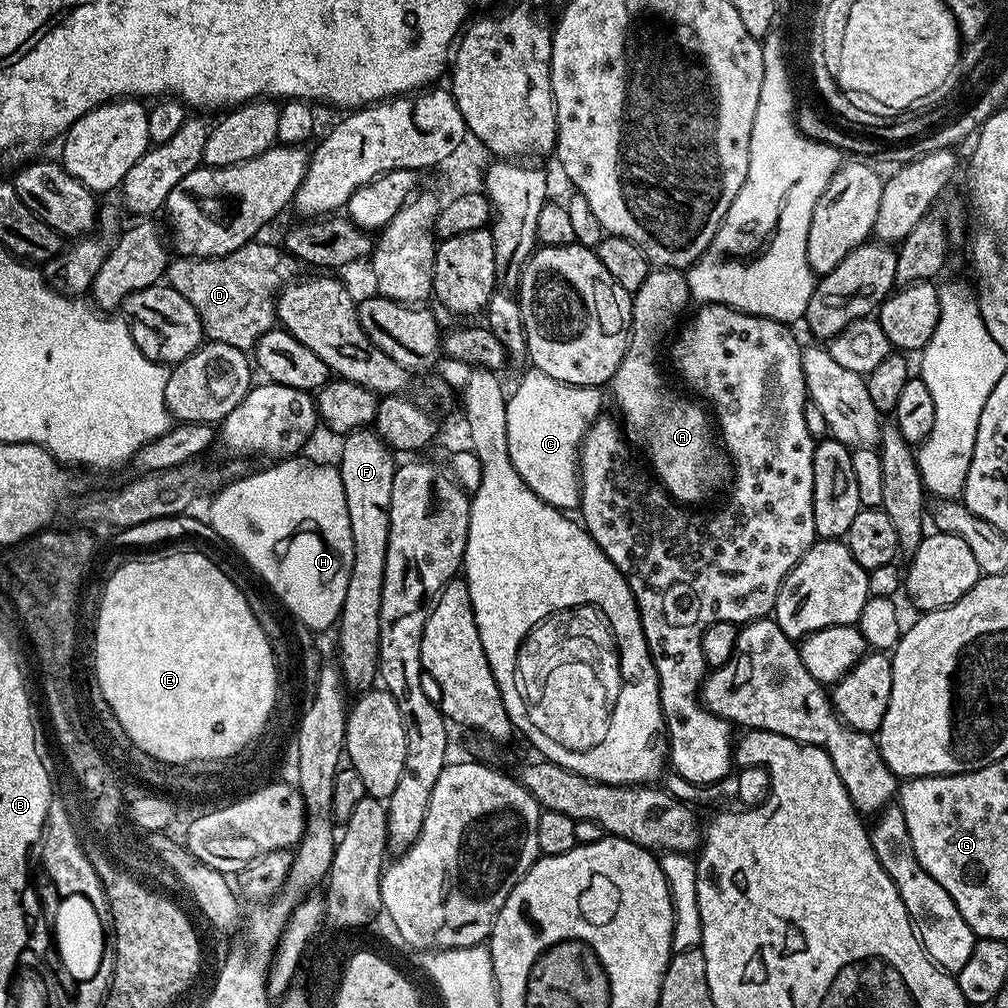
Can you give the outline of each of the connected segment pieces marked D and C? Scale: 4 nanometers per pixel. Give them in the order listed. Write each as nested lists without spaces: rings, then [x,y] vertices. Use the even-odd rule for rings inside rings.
[[[253,242],[243,244],[225,256],[176,256],[168,265],[167,283],[171,284],[194,310],[198,310],[198,318],[204,327],[208,340],[226,342],[226,346],[234,346],[245,350],[255,349],[262,334],[269,332],[277,323],[276,298],[281,288],[293,279],[292,271],[298,267],[297,261],[283,247],[275,248],[272,244]]]
[[[528,370],[516,389],[511,389],[506,406],[506,434],[508,435],[508,457],[518,470],[522,482],[550,506],[561,510],[579,509],[580,506],[580,443],[588,428],[601,415],[599,387],[587,388],[577,384],[558,382],[550,374]]]

